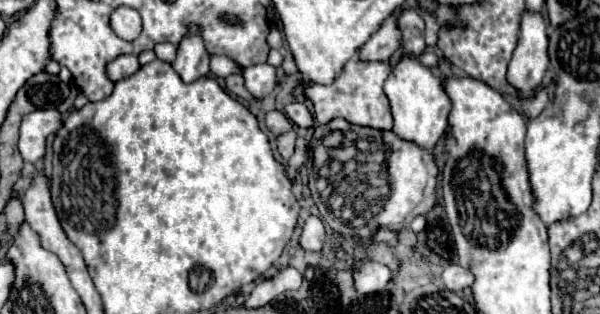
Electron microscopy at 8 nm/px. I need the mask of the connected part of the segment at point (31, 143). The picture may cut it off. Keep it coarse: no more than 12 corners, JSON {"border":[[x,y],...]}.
{"border":[[54,108],[24,116],[18,150],[24,162],[40,160],[46,138],[62,126]]}

